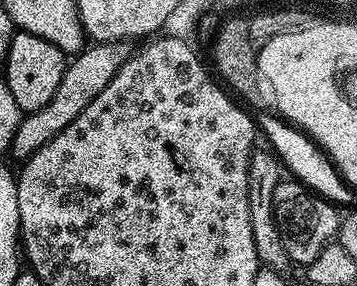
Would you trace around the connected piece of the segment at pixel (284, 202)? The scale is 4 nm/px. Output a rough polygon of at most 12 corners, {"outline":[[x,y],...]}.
{"outline":[[294,178],[271,211],[292,264],[312,263],[338,236],[335,203]]}

